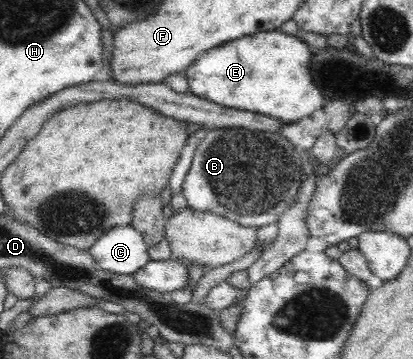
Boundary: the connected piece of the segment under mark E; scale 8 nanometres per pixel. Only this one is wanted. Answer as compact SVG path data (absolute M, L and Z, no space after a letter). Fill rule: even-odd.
M278 30L257 32L208 49L186 69L186 78L190 85L189 91L200 98L229 109L247 109L273 117L282 123L293 124L311 117L317 109L325 107L324 96L313 82L310 69L312 57L312 50L298 34L293 36Z

